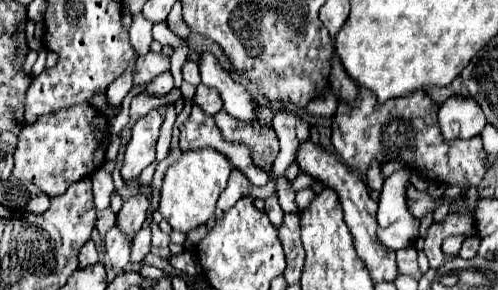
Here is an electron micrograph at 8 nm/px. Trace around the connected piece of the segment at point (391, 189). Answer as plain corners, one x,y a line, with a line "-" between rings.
408,168
394,172
390,178
386,178
378,200
378,238
390,250
412,246
418,238
420,220
416,220
408,208
408,184

